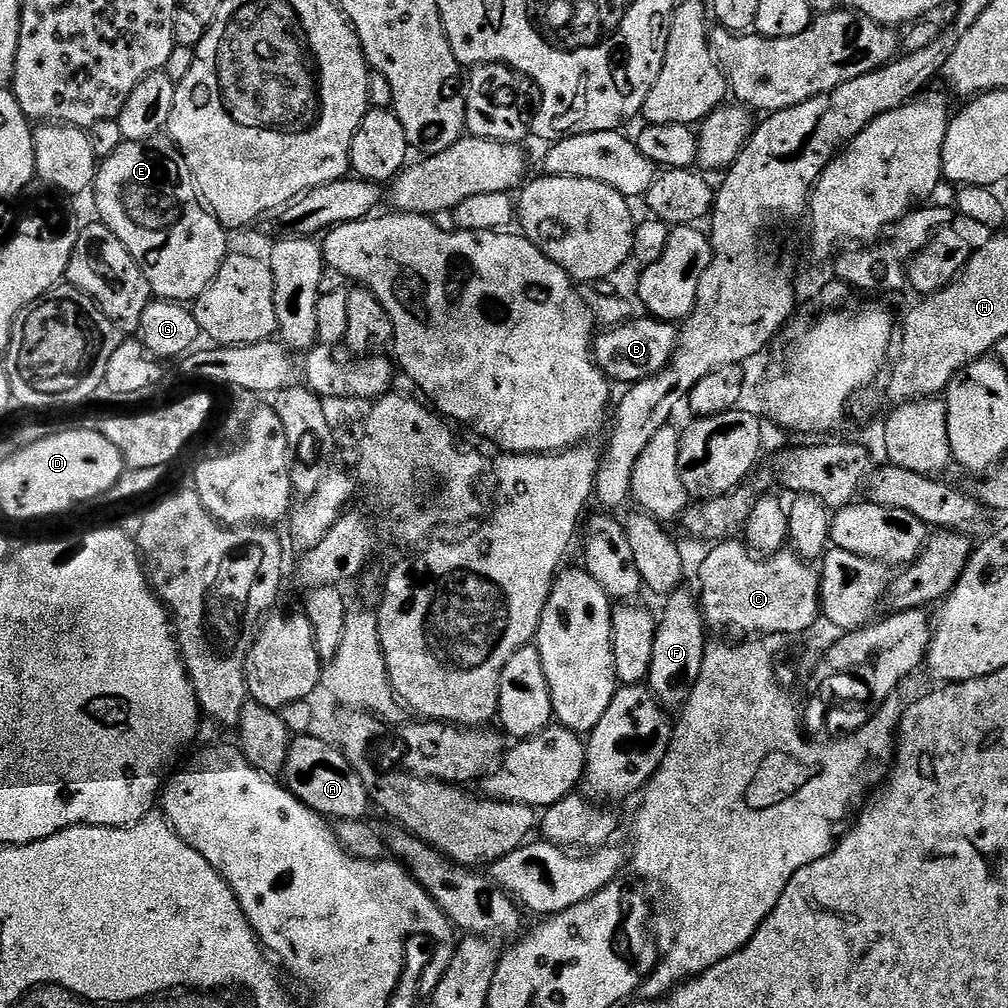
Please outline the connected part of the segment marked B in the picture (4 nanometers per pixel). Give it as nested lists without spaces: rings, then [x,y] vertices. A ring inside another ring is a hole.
[[[629,318],[623,324],[618,324],[604,330],[595,337],[592,345],[592,358],[596,365],[604,371],[609,381],[616,380],[623,386],[631,386],[639,380],[658,374],[672,360],[678,347],[678,328],[675,323],[665,322],[655,318],[636,320]]]

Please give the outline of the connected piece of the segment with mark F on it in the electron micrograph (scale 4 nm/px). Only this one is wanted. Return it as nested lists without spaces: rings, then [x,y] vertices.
[[[677,590],[663,601],[664,617],[659,617],[654,638],[654,658],[650,662],[647,687],[666,710],[679,710],[690,698],[694,682],[698,682],[698,670],[702,670],[702,658],[706,647],[706,625],[700,601],[685,590]]]

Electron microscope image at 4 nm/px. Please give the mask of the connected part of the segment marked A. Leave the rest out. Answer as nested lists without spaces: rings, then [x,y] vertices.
[[[300,734],[291,741],[282,773],[283,783],[319,816],[336,822],[364,820],[370,809],[370,790],[335,743],[327,744],[317,734]]]

